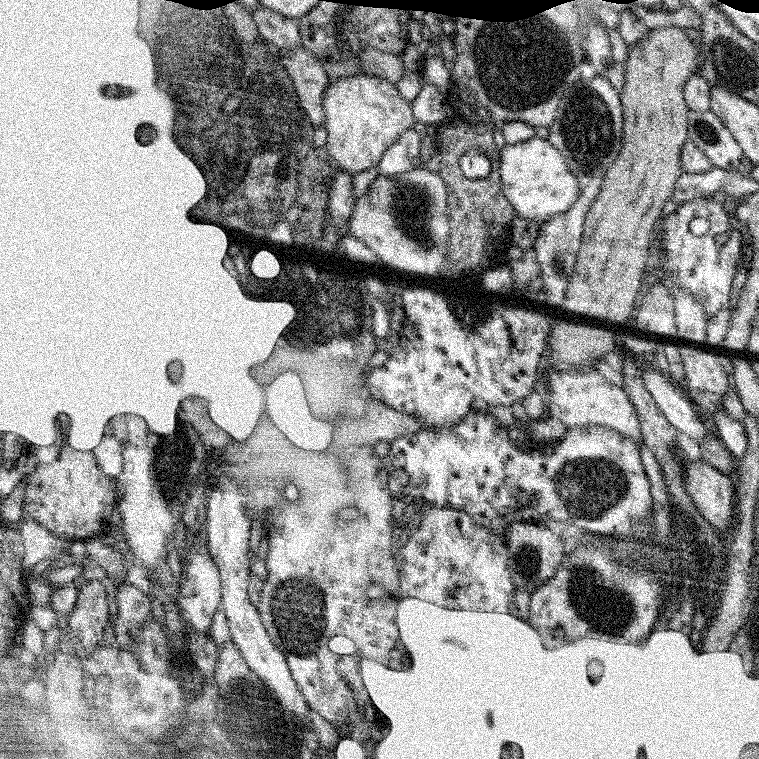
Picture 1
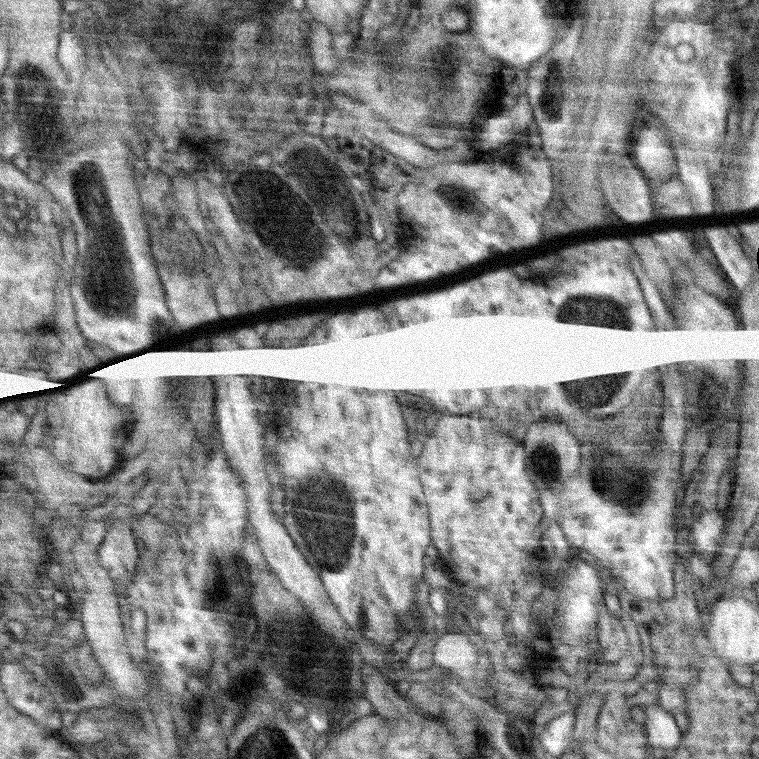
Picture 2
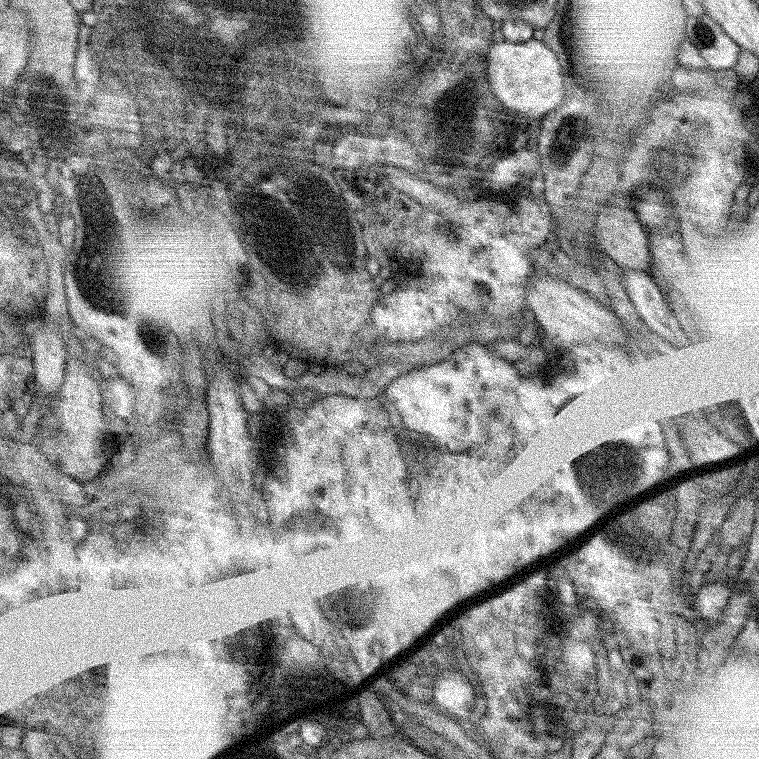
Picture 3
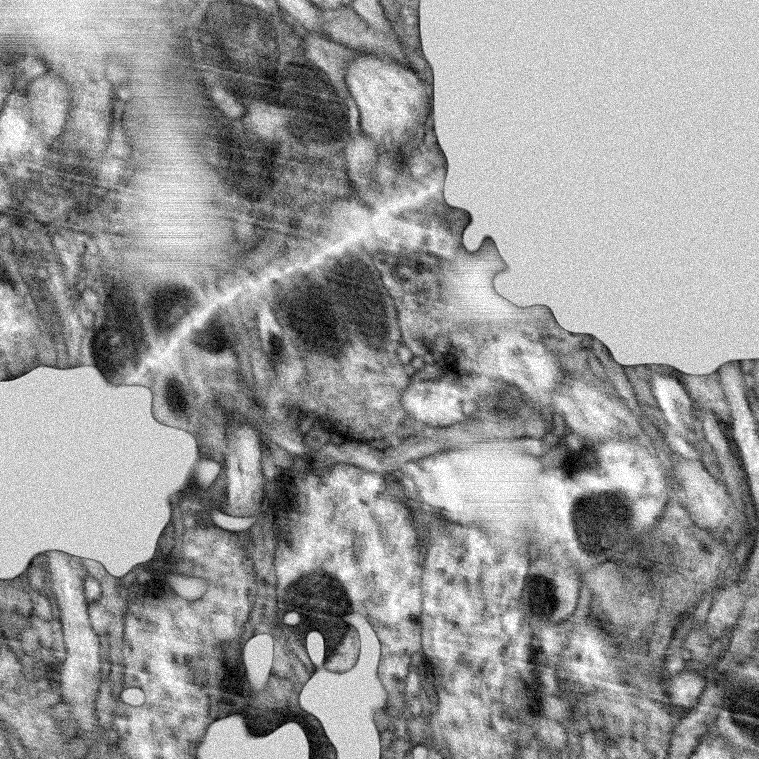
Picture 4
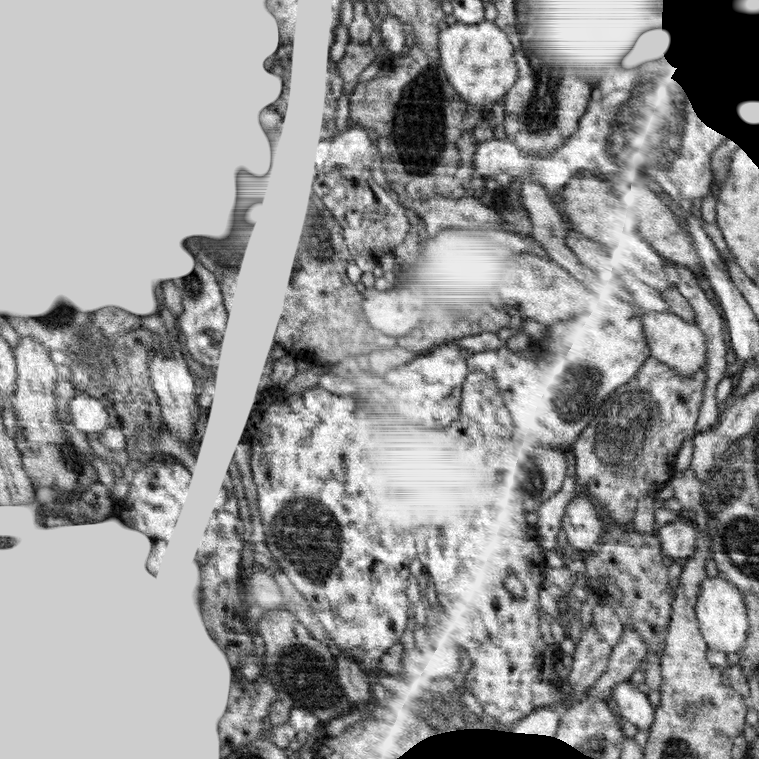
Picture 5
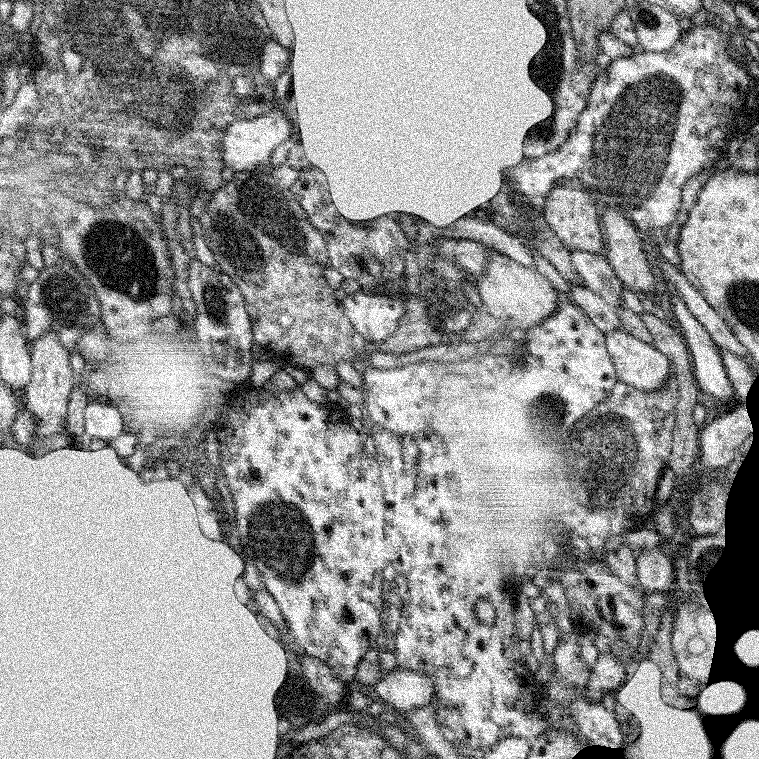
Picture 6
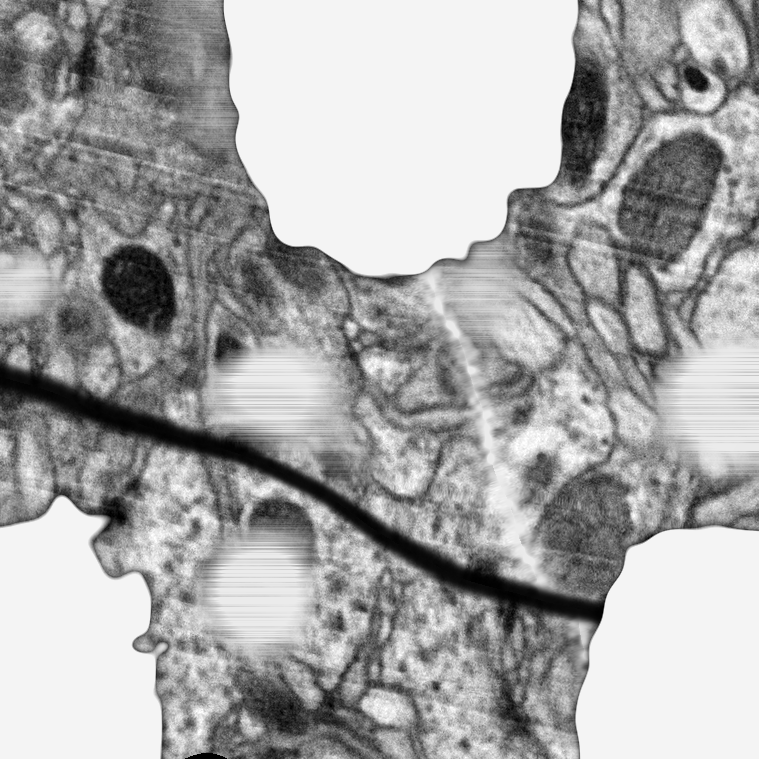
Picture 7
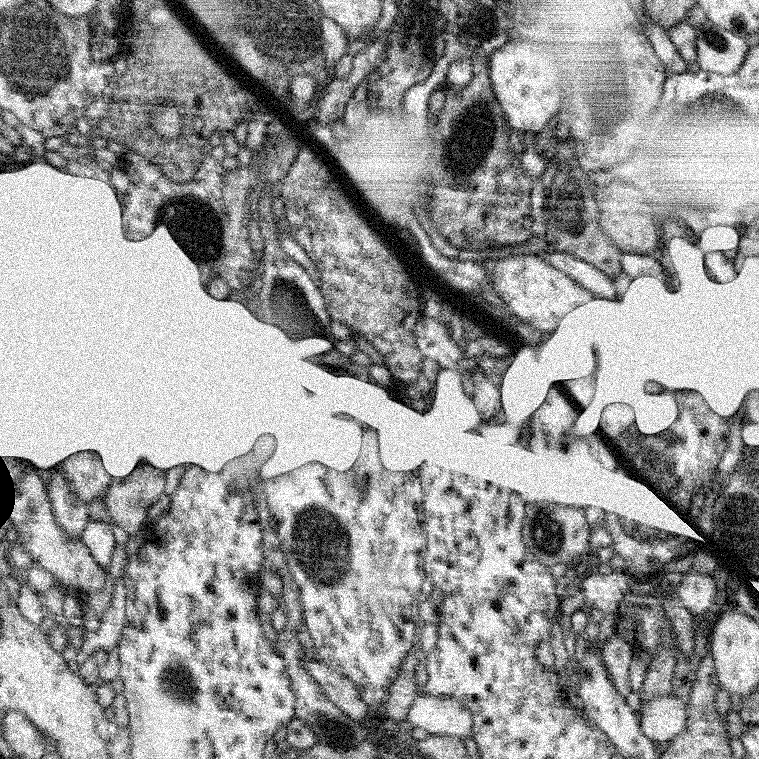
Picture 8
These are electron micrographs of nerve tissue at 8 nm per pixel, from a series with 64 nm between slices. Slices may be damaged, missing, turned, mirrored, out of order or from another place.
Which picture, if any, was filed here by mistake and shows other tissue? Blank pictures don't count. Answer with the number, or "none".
none

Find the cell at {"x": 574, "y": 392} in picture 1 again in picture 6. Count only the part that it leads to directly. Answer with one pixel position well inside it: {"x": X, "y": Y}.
{"x": 524, "y": 298}

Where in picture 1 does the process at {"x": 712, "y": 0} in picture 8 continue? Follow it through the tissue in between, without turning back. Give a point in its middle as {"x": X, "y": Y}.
{"x": 755, "y": 132}

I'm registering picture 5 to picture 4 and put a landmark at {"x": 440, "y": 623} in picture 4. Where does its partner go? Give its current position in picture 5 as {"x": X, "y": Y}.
{"x": 434, "y": 531}

